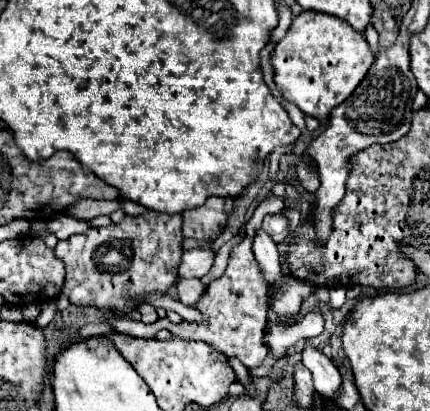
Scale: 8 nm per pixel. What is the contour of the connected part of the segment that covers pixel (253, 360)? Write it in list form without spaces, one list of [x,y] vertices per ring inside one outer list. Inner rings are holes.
[[[268,194],[268,198],[264,202],[260,202],[260,206],[256,208],[256,212],[252,214],[252,218],[246,224],[246,232],[248,232],[246,238],[240,244],[236,244],[230,252],[226,272],[208,284],[206,292],[202,294],[202,298],[196,304],[196,308],[202,312],[204,320],[200,320],[200,322],[182,320],[180,324],[172,324],[172,322],[168,322],[168,318],[160,318],[154,324],[140,324],[140,322],[132,320],[130,316],[118,316],[118,332],[132,334],[136,338],[154,338],[154,334],[158,330],[166,328],[180,338],[194,338],[196,341],[212,344],[216,350],[224,352],[228,358],[238,358],[248,370],[258,368],[268,354],[268,348],[262,344],[262,336],[264,336],[267,324],[268,287],[264,276],[260,276],[260,268],[258,268],[258,262],[252,252],[252,238],[254,238],[256,226],[262,224],[262,218],[266,214],[280,212],[282,208],[284,208],[284,202],[272,194]]]

